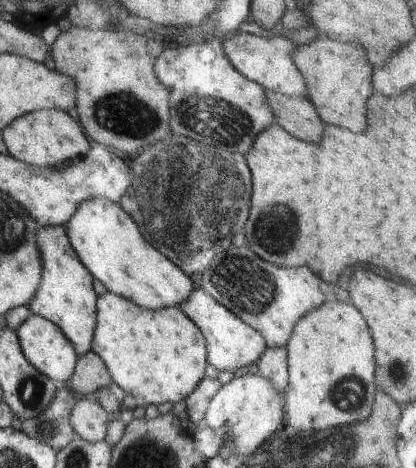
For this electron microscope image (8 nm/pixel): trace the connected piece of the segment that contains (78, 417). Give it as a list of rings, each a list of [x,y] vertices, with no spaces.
[[[80,396],[70,415],[76,436],[91,443],[105,440],[110,419],[104,407],[93,396]]]

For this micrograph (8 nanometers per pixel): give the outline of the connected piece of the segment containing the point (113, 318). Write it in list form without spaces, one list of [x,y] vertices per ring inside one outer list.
[[[112,292],[97,297],[97,321],[91,350],[108,367],[111,379],[145,405],[184,401],[205,377],[207,342],[178,308],[150,310]]]

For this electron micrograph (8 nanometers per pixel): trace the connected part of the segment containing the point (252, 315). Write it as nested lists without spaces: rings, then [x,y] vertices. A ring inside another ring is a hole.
[[[248,246],[230,248],[216,254],[208,270],[202,274],[202,286],[210,296],[223,304],[248,326],[257,330],[268,347],[286,346],[294,324],[309,310],[324,302],[348,302],[352,298],[346,290],[322,282],[308,268],[278,268],[264,262]]]

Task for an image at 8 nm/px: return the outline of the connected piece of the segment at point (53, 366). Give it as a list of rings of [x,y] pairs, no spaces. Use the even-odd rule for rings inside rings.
[[[31,313],[18,327],[18,330],[15,331],[18,335],[22,352],[28,359],[28,362],[57,384],[67,385],[69,378],[74,372],[78,354],[75,351],[75,346],[66,338],[60,327],[47,318]]]

